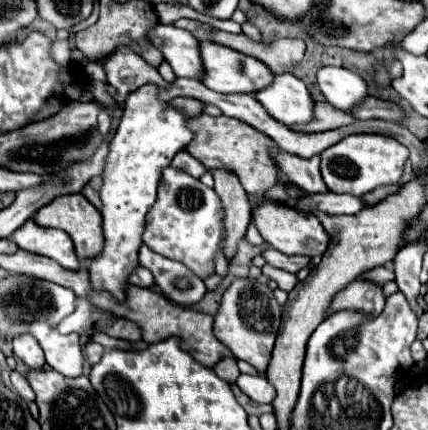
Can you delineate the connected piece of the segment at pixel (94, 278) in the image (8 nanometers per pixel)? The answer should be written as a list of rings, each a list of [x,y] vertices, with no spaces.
[[[145,85],[141,91],[129,95],[119,129],[109,143],[109,155],[105,157],[101,175],[103,185],[99,195],[103,203],[101,227],[105,245],[89,265],[89,281],[95,291],[109,291],[117,301],[125,301],[129,275],[133,273],[133,267],[139,267],[139,247],[143,243],[141,235],[145,231],[147,213],[157,199],[161,173],[193,139],[193,131],[187,129],[187,117],[169,105],[163,111],[163,101],[159,101],[157,91],[159,89],[155,85]]]

